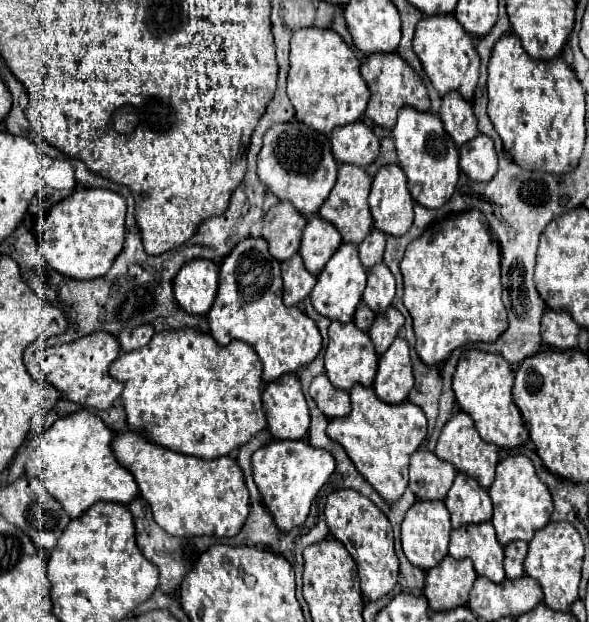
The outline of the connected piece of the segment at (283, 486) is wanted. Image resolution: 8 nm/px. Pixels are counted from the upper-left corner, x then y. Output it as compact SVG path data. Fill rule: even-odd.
M273 440L253 454L253 478L263 504L271 512L279 530L289 532L301 526L309 514L311 502L335 470L335 460L327 450L309 446L307 440Z

